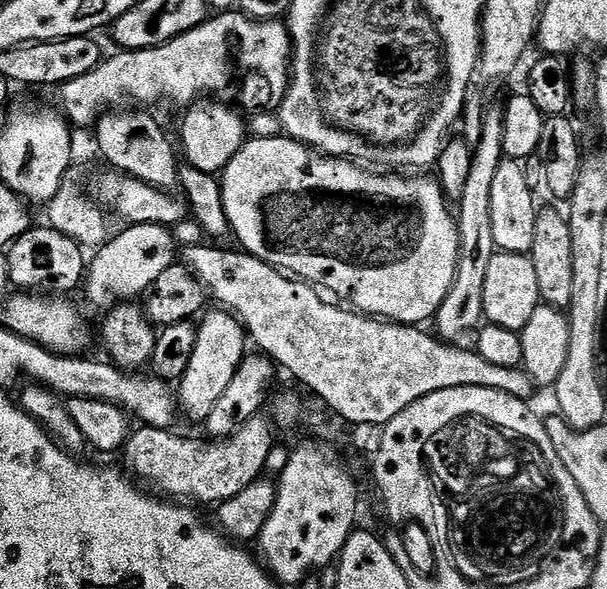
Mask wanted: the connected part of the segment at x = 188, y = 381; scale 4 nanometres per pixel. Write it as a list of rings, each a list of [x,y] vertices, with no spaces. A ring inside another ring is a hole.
[[[208,310],[202,316],[203,324],[198,324],[196,344],[193,345],[188,368],[185,369],[183,377],[177,383],[177,403],[182,414],[184,411],[193,422],[199,425],[206,424],[214,405],[220,400],[222,393],[237,373],[245,352],[248,350],[246,347],[249,347],[248,336],[240,323],[228,311],[214,310],[211,312]]]

